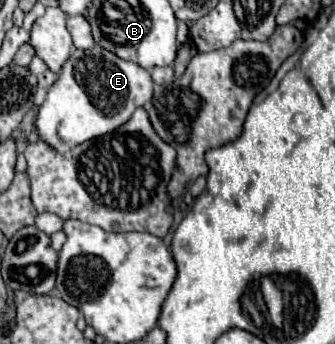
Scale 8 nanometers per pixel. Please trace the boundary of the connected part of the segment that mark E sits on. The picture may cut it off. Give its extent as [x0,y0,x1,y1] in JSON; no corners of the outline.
[36,45,154,153]

